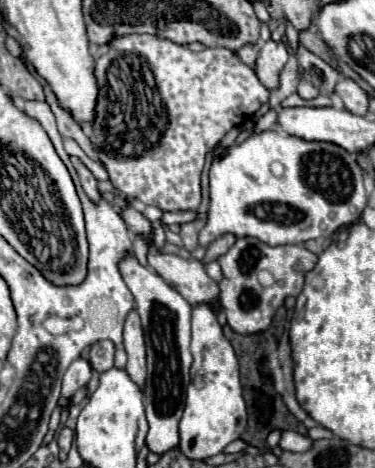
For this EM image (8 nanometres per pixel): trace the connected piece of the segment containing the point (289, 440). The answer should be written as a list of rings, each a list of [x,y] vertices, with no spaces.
[[[285,430],[283,436],[281,436],[279,446],[281,446],[283,450],[289,450],[289,452],[307,452],[307,450],[313,446],[313,442],[311,442],[311,438],[303,436],[303,434],[299,434],[299,432]]]

